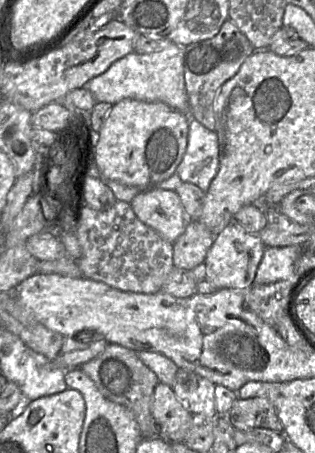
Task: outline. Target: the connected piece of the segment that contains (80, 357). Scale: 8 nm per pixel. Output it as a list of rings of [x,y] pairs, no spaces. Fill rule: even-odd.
[[[64,337],[61,350],[53,362],[66,371],[80,368],[100,355],[107,345],[108,342],[104,338],[86,344],[77,341],[74,337]]]

